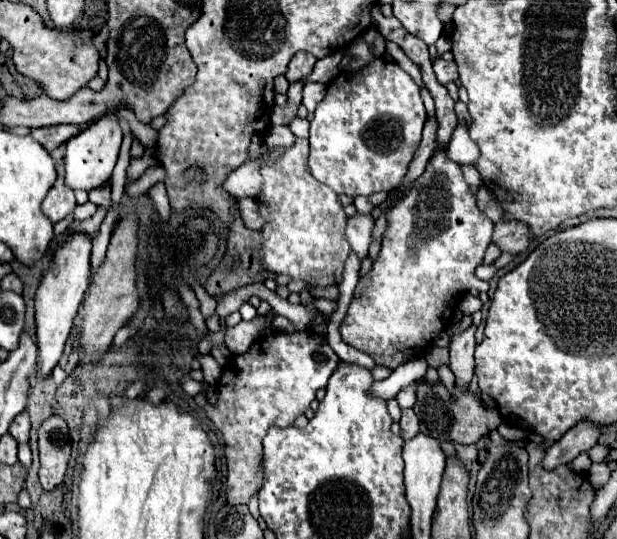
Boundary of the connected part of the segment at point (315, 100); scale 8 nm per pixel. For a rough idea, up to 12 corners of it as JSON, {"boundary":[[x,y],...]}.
{"boundary":[[305,82],[303,106],[313,112],[323,100],[325,84]]}

